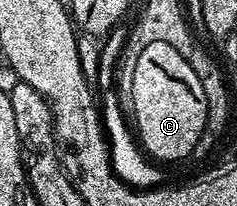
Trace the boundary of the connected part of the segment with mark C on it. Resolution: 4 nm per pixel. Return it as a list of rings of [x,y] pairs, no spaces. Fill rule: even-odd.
[[[148,44],[135,64],[134,80],[135,112],[132,121],[137,122],[135,134],[145,154],[161,164],[192,155],[204,132],[208,112],[203,85],[190,59],[175,52],[170,44]]]

